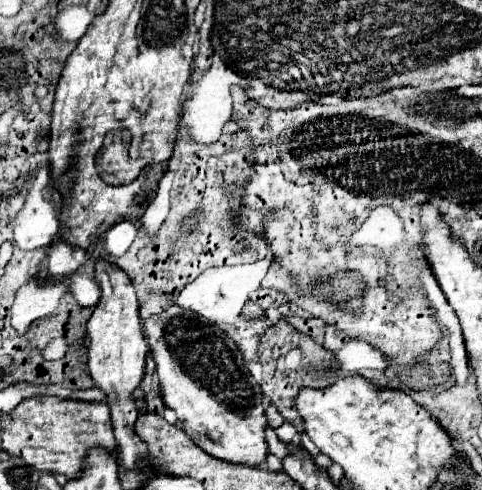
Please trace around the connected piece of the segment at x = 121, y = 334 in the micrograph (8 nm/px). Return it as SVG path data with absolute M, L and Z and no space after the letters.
M99 259L95 265L95 279L101 287L101 301L97 303L93 315L87 323L87 337L89 337L87 367L89 367L91 379L97 383L97 387L107 393L107 403L111 405L115 439L119 443L117 455L119 455L123 467L131 469L139 461L143 461L145 451L147 451L147 445L133 431L133 425L137 419L137 409L135 409L131 393L141 383L143 369L145 369L145 355L147 355L149 347L143 337L143 323L139 317L135 287L129 281L129 277L121 269Z

